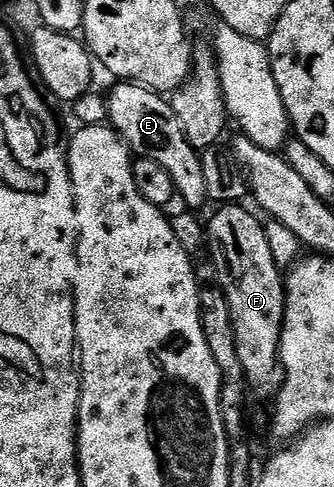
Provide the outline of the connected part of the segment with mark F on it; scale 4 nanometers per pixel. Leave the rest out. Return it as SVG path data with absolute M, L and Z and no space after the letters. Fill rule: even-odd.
M224 205L216 209L212 220L207 220L206 247L207 250L212 250L210 263L216 272L216 282L219 283L222 293L226 293L226 301L230 305L230 317L234 321L234 341L238 344L235 362L240 362L240 367L254 390L271 396L277 390L278 376L282 371L280 338L286 309L286 279L282 269L274 261L274 253L270 253L270 241L266 241L264 228L265 224L259 223L244 205Z

